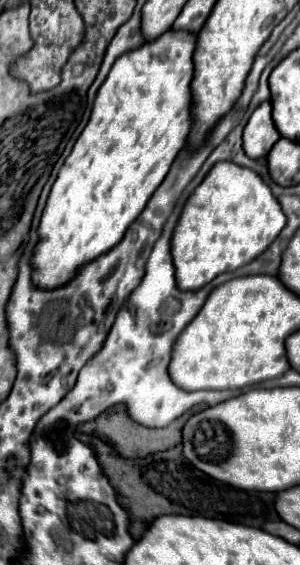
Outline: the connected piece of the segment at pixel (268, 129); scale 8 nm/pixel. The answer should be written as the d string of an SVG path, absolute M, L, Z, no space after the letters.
M268 101L260 103L250 115L244 133L242 133L242 149L250 159L262 157L272 149L272 145L280 139L276 127L272 125L272 107Z

